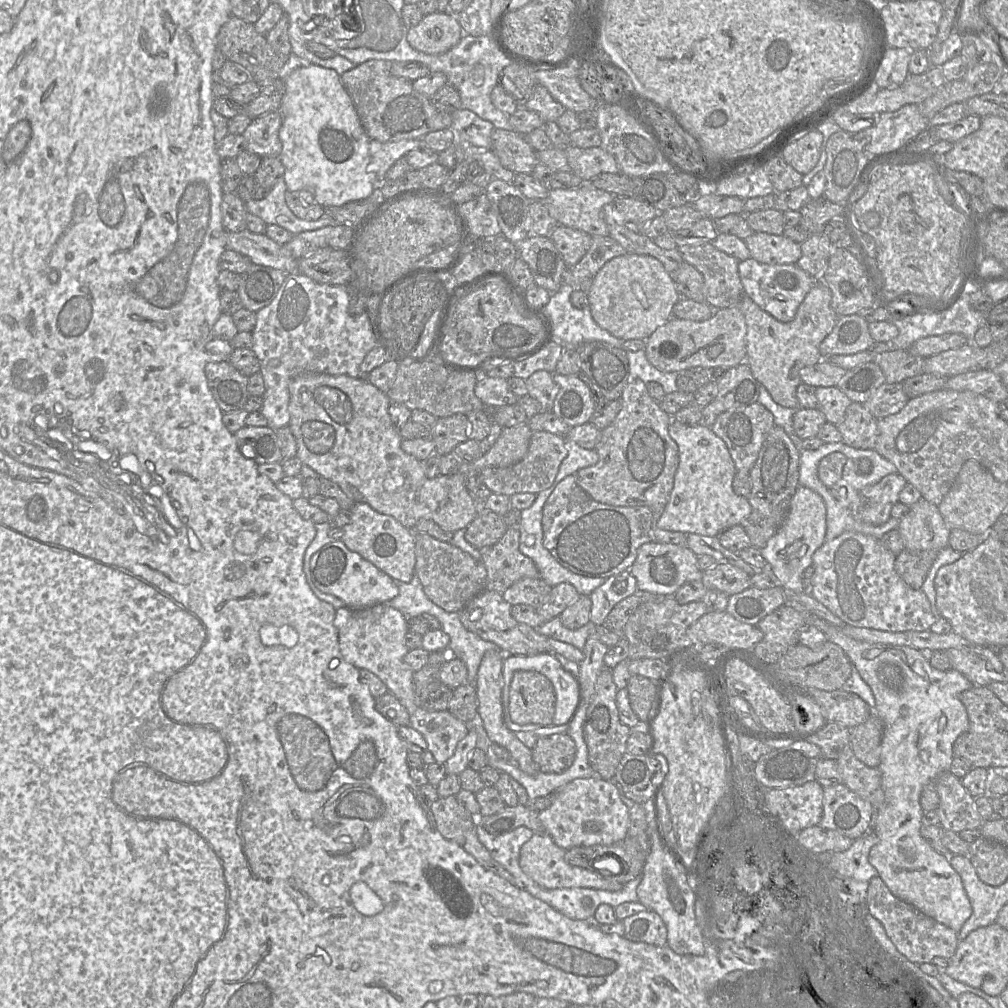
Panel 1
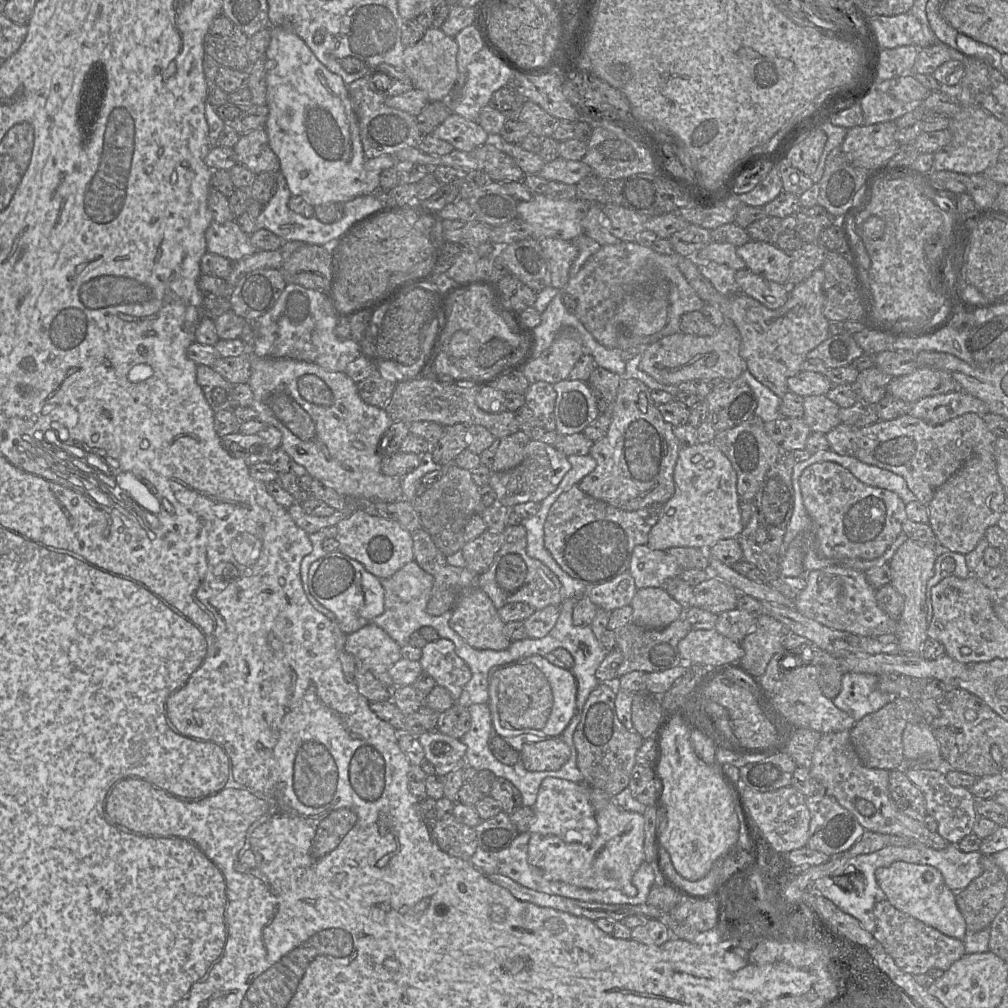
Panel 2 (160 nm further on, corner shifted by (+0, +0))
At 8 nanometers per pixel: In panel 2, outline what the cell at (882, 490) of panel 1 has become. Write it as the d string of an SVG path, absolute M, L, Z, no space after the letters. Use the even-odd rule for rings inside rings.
M823 461L814 463L808 467L806 467L800 475L799 485L802 495L802 500L804 507L814 524L814 536L817 541L818 549L822 553L822 555L830 560L835 560L837 563L846 562L848 560L874 560L881 557L887 549L892 545L892 543L896 540L896 538L901 534L902 524L907 519L907 515L905 512L905 504L902 499L894 492L876 488L872 486L868 486L862 482L860 482L857 478L855 478L850 471L842 467L841 465L831 462L831 461Z

